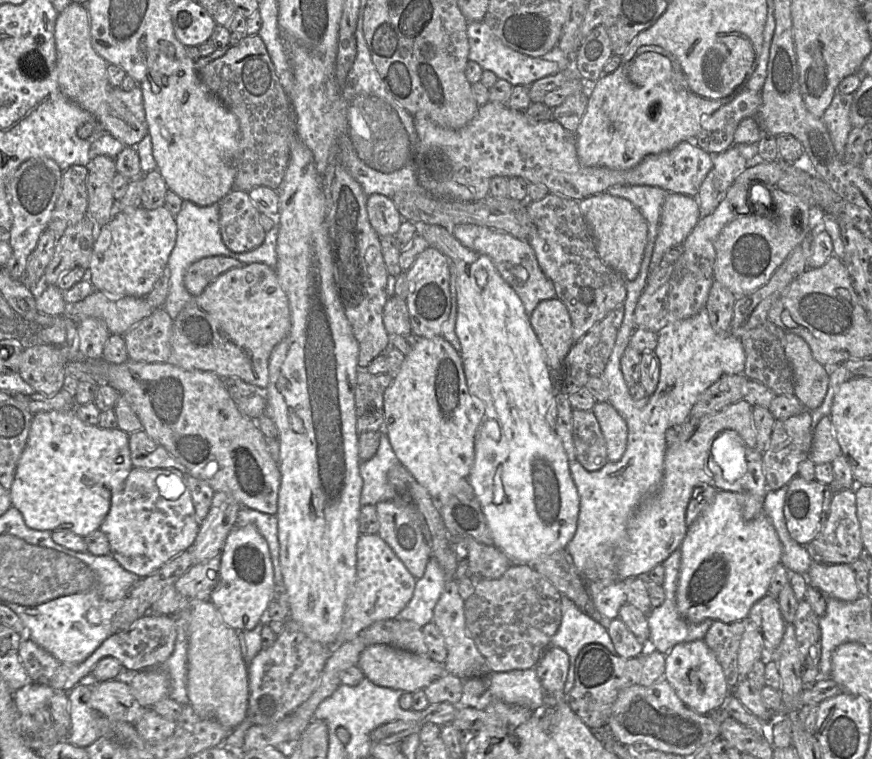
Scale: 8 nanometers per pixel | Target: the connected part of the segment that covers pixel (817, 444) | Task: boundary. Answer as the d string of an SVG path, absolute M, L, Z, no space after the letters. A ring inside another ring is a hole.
M829 416L823 417L813 431L812 446L809 458L814 464L832 463L840 456L841 449L836 440Z

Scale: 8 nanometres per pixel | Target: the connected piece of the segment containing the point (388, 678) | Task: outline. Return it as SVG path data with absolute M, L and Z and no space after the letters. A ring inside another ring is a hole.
M373 644L366 646L359 657L357 666L364 676L375 685L408 693L424 690L446 672L443 665L434 662L427 655L414 654L393 645Z

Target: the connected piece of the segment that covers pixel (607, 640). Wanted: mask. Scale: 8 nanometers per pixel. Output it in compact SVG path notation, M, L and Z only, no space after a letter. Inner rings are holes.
M565 595L561 596L561 603L561 623L550 644L562 648L569 655L569 670L563 689L567 695L574 686L575 662L584 646L598 643L605 646L611 654L617 653L605 624L591 618Z

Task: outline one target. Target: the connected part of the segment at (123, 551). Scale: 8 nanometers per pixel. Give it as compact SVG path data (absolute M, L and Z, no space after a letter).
M132 468L121 484L112 490L110 510L100 526L110 544L111 555L127 571L145 578L194 544L200 530L188 484L188 475L175 469Z

